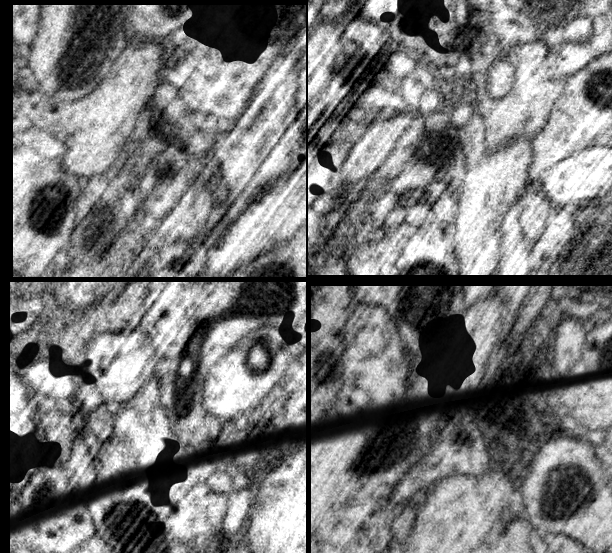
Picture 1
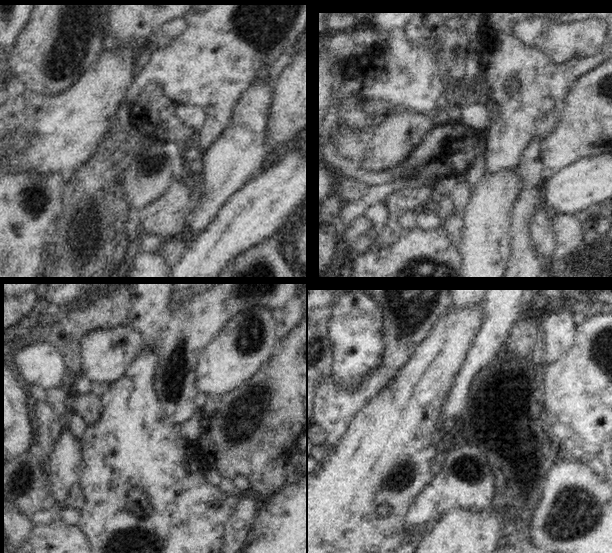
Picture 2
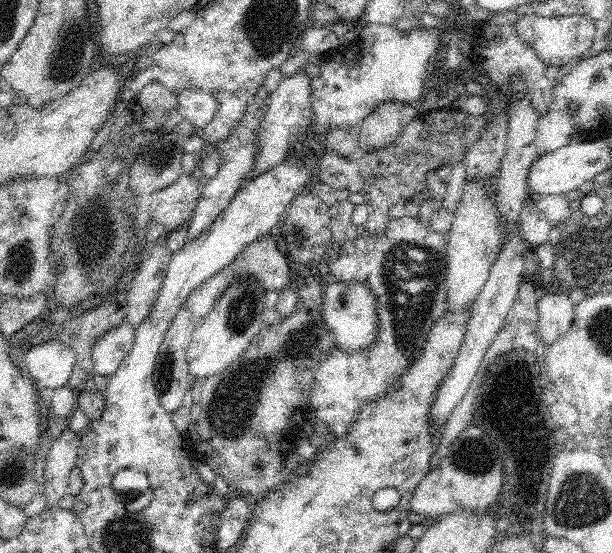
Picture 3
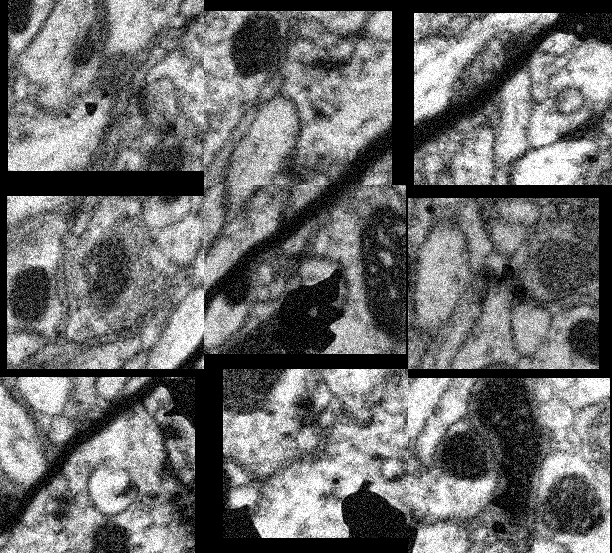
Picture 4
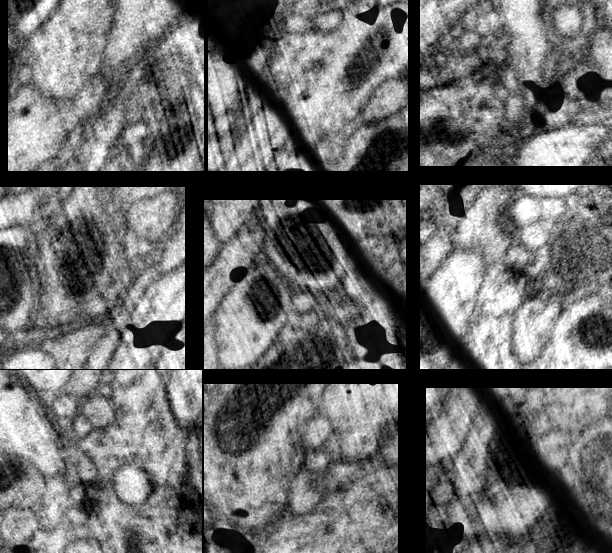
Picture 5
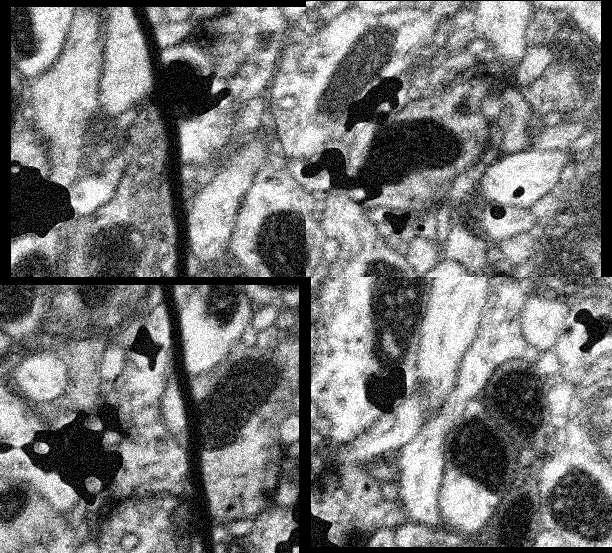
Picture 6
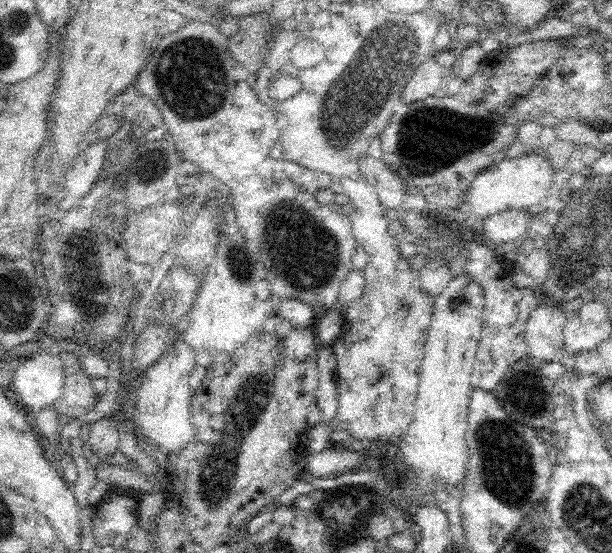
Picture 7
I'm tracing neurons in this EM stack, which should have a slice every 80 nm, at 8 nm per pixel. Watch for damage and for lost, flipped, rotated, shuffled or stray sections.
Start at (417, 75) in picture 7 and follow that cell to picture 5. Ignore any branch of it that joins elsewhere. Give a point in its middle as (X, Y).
(393, 95)

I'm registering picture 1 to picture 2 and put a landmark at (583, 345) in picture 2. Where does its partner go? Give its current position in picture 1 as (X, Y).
(591, 356)

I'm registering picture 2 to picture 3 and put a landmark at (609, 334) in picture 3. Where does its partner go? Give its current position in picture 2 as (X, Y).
(610, 352)

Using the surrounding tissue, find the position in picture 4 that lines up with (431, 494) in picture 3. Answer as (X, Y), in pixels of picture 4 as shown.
(418, 492)

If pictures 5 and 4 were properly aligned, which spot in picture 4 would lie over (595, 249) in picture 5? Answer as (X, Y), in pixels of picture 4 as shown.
(569, 261)

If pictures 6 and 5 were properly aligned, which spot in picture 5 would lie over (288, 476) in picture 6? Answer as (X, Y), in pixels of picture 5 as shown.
(306, 486)

